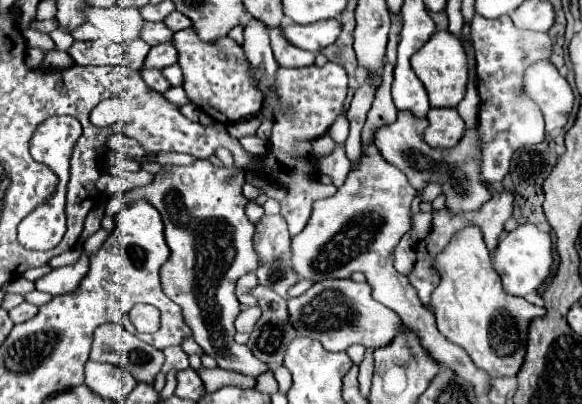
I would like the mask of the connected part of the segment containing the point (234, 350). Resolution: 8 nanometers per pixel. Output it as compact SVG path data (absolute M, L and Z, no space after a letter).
M198 160L192 166L172 166L166 176L156 176L150 186L134 188L123 194L113 194L109 197L105 208L105 215L114 216L121 208L132 204L132 200L148 200L162 216L164 222L164 234L166 244L170 248L168 262L160 268L160 280L164 294L176 302L182 308L184 322L190 326L194 340L200 344L200 348L212 356L220 368L240 372L252 378L258 378L260 374L268 372L270 366L252 356L250 348L246 344L238 344L234 340L236 328L234 320L240 312L240 302L234 294L236 280L248 272L256 272L260 266L260 256L256 256L252 236L254 236L254 224L244 214L244 204L248 202L242 194L244 184L244 172L240 168L216 168L208 160Z

